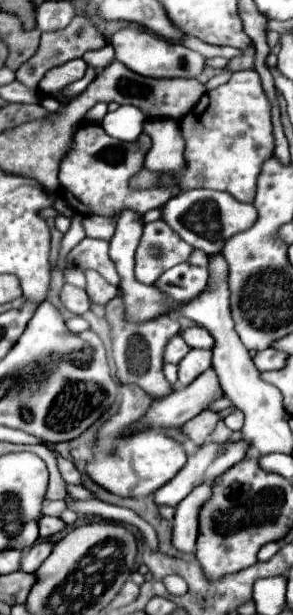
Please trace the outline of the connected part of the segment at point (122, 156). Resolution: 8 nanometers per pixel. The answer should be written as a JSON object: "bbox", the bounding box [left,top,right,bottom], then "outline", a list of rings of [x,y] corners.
{"bbox":[58,123,178,217],"outline":[[[96,123],[82,125],[74,137],[72,151],[60,163],[58,179],[62,187],[62,197],[68,201],[68,205],[76,213],[82,213],[82,215],[94,213],[104,217],[116,217],[122,213],[122,209],[134,209],[144,215],[150,209],[162,207],[170,197],[178,195],[178,187],[172,177],[162,177],[160,187],[154,187],[154,189],[130,187],[130,179],[140,171],[144,163],[148,145],[152,145],[152,139],[148,143],[146,133],[142,133],[140,139],[134,143],[124,143],[106,135],[106,131]]]}

